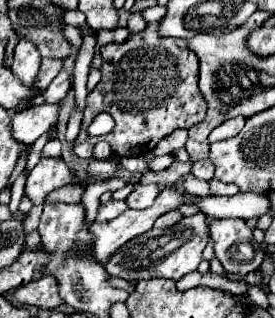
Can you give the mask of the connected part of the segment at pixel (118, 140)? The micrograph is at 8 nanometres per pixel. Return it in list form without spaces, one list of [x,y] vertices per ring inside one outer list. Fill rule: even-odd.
[[[149,23],[145,31],[129,35],[123,43],[107,43],[99,51],[103,57],[101,81],[87,95],[77,143],[93,141],[87,135],[87,125],[101,111],[107,111],[115,119],[115,127],[111,133],[97,137],[97,141],[107,141],[117,157],[147,155],[171,131],[189,129],[205,119],[207,103],[197,87],[199,61],[187,49],[187,41],[159,37],[157,23]]]

